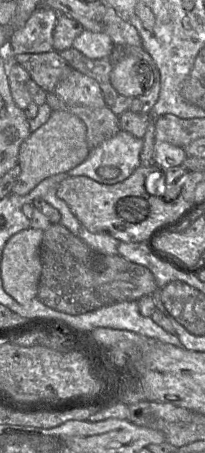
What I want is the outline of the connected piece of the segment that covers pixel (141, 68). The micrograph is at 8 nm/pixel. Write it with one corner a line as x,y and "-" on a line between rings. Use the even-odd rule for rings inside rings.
128,56
114,66
110,81
119,94
136,97
152,87
154,76
145,61
135,56

